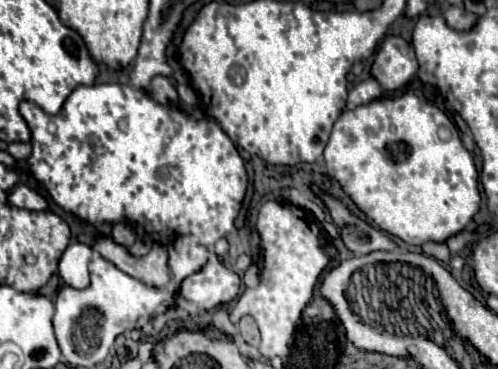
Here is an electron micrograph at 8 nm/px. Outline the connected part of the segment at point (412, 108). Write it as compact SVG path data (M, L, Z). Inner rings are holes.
M412 93L376 99L368 105L344 111L334 123L330 141L324 149L324 163L328 175L344 187L352 201L380 229L410 245L424 245L428 241L444 243L448 237L460 233L480 207L478 171L472 155L462 145L458 127L442 109L420 101ZM442 133L448 133L448 137L442 139Z

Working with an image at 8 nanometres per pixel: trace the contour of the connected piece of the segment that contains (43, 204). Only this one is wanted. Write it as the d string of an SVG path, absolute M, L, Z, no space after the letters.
M18 183L12 189L12 195L8 197L8 203L22 207L22 209L30 209L30 211L46 211L48 209L48 201L34 189Z

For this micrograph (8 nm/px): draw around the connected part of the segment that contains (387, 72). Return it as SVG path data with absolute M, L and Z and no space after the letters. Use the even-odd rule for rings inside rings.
M386 37L370 67L370 75L380 83L382 91L398 91L418 73L414 49L400 37Z

